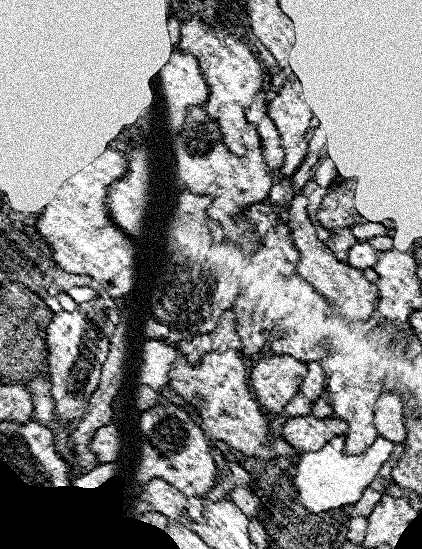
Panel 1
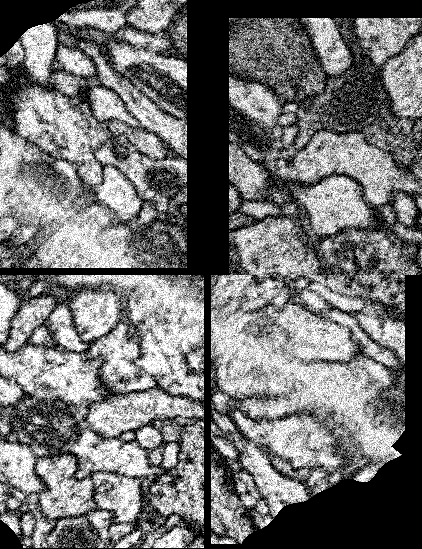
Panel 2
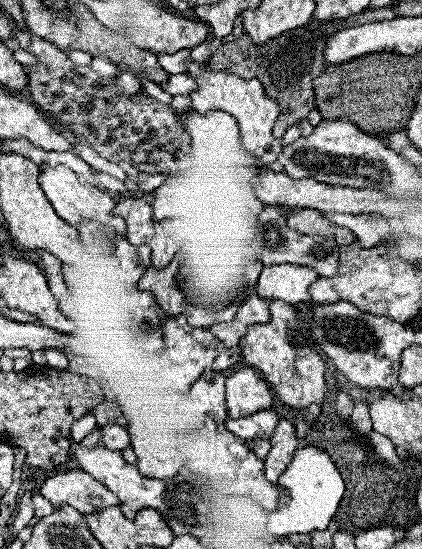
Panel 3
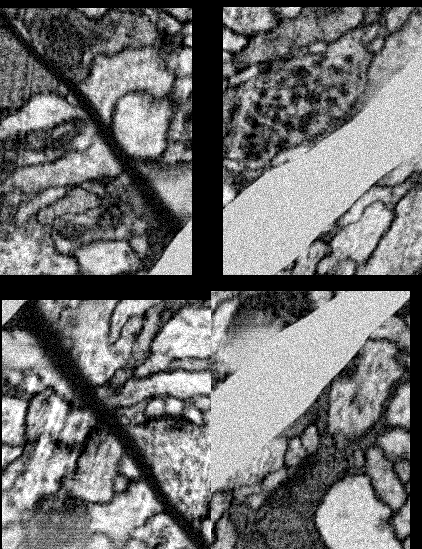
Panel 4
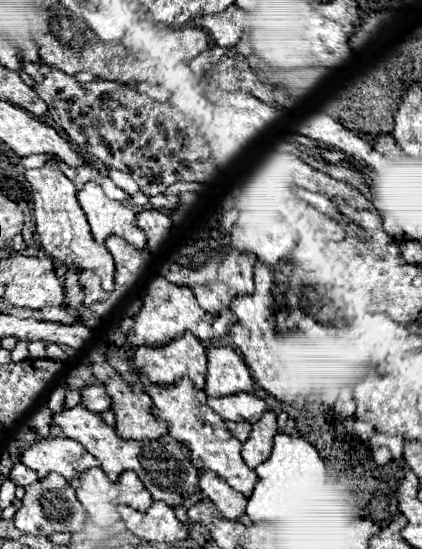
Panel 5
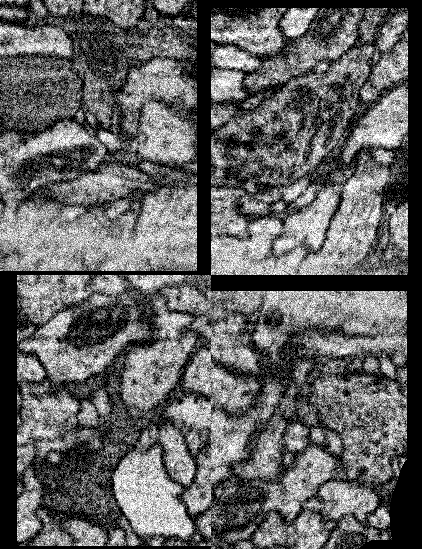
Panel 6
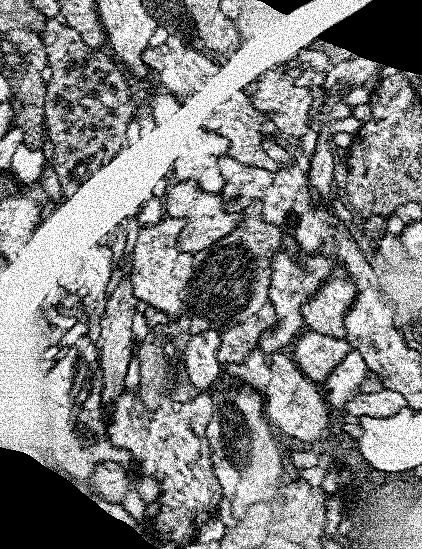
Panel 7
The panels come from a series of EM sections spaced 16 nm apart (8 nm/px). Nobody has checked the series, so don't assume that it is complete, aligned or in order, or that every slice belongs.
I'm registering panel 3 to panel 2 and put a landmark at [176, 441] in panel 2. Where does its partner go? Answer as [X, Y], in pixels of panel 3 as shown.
[93, 412]

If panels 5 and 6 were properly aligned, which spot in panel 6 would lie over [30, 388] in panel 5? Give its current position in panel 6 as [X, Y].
[385, 403]

